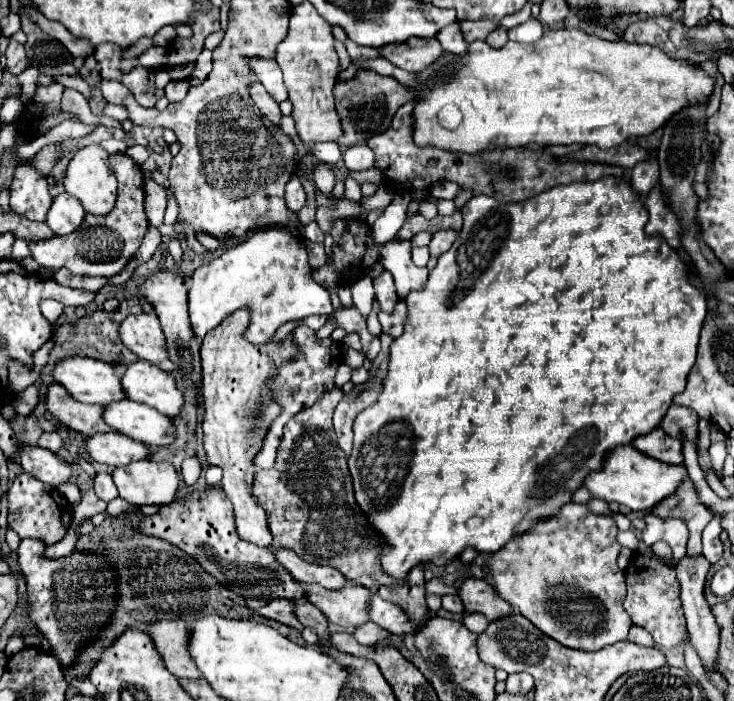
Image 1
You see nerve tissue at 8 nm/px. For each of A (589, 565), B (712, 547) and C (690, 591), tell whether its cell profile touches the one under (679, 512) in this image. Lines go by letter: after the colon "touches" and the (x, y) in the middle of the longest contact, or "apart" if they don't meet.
A: apart
B: touches (702, 533)
C: touches (694, 557)

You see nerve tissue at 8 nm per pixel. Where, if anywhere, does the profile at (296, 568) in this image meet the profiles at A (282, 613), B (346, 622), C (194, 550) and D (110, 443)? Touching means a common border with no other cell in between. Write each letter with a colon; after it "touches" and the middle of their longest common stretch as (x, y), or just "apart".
A: apart
B: touches (323, 586)
C: touches (283, 566)
D: apart

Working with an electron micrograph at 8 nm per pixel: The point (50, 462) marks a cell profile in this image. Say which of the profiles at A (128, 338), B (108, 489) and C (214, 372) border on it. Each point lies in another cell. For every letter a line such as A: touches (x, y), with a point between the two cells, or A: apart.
A: apart
B: apart
C: apart

